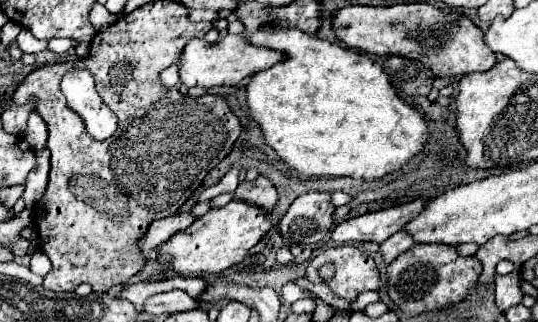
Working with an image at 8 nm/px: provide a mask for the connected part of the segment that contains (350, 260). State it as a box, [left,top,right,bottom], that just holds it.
[305,245,381,301]

